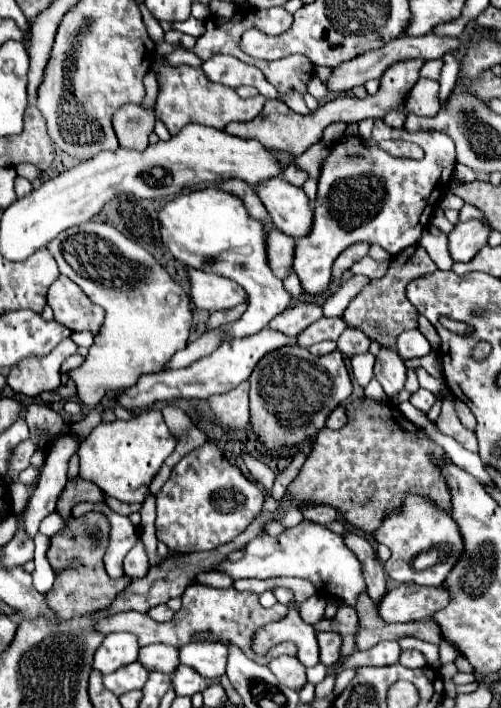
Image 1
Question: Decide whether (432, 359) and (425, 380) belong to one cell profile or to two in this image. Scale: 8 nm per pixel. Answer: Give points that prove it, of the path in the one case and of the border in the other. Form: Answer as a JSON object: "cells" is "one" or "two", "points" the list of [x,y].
{"cells":"two","points":[[414,368],[422,367],[423,369],[427,370],[427,373],[429,373],[429,375],[432,375],[436,378],[444,376]]}

